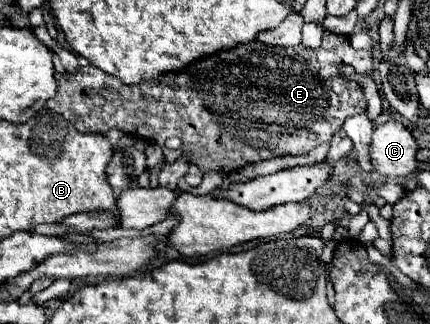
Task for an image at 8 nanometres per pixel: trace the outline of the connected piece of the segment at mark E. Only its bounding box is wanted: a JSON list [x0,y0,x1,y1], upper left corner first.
[47,30,373,174]

